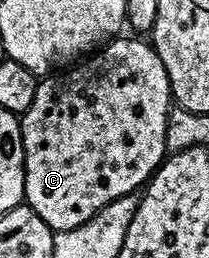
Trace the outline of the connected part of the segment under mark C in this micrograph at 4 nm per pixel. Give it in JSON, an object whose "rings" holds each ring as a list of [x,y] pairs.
{"rings":[[[112,39],[106,47],[96,51],[90,58],[84,59],[82,62],[60,71],[58,74],[44,75],[39,80],[37,94],[33,94],[33,106],[29,106],[29,110],[22,113],[23,165],[25,166],[25,190],[23,191],[23,199],[26,207],[31,208],[37,214],[41,214],[41,222],[48,224],[54,233],[73,230],[77,226],[89,222],[89,218],[93,218],[93,214],[97,214],[97,210],[109,206],[109,202],[113,202],[122,196],[130,196],[136,190],[142,189],[147,181],[150,180],[151,175],[155,173],[155,169],[163,163],[165,157],[168,155],[167,116],[171,113],[173,107],[169,74],[165,74],[165,66],[161,62],[161,58],[155,53],[154,47],[146,39],[123,39]]]}

